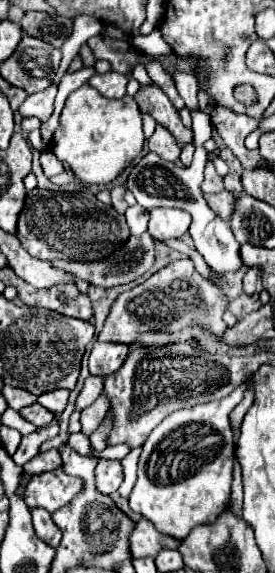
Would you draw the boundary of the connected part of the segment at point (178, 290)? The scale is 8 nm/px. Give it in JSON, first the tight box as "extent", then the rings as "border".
{"extent":[99,257,227,345],"border":[[[189,257],[169,263],[167,267],[153,273],[147,281],[133,287],[131,291],[121,293],[113,305],[111,313],[105,319],[105,325],[99,333],[99,341],[109,343],[123,343],[123,345],[139,345],[139,335],[147,331],[163,331],[163,333],[177,333],[187,325],[199,325],[213,335],[221,335],[227,329],[221,315],[227,311],[227,297],[225,293],[211,283],[209,279],[201,277],[193,261]]]}

